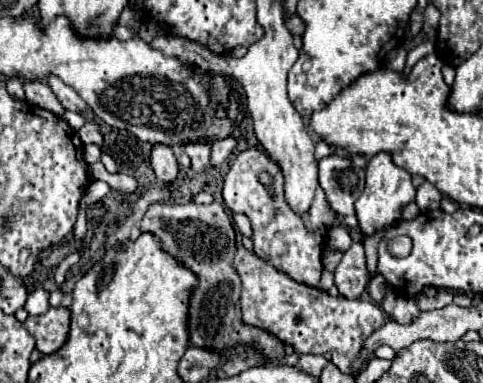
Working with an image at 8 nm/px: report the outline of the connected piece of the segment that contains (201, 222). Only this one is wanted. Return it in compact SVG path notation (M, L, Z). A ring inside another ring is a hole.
M153 203L141 219L141 231L155 233L163 247L185 267L189 267L197 277L199 285L189 303L189 345L217 349L229 355L231 345L255 345L261 347L269 359L277 359L285 355L285 345L253 325L243 323L239 293L241 279L237 271L233 271L233 255L237 251L235 227L229 211L221 203L211 205L177 205L177 203Z

